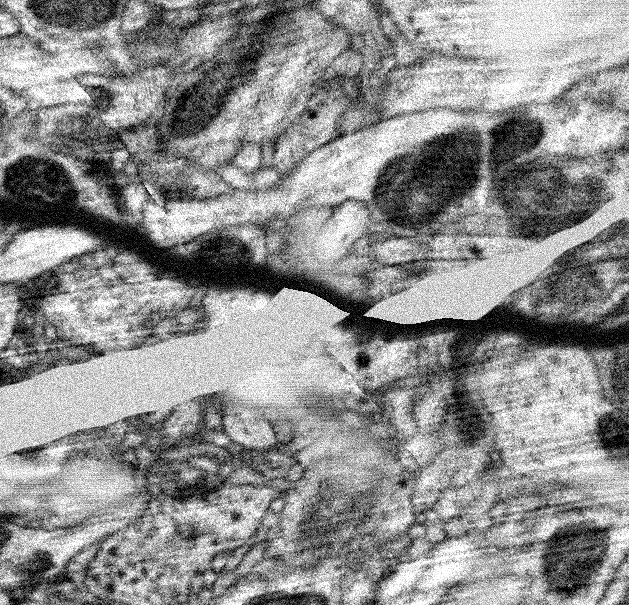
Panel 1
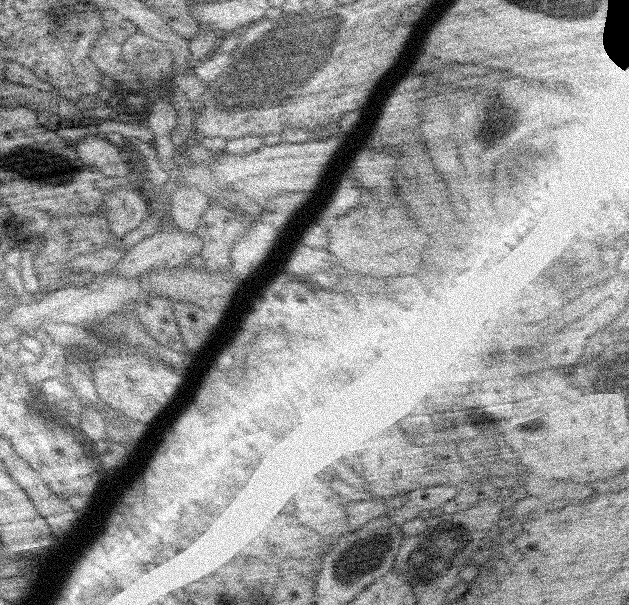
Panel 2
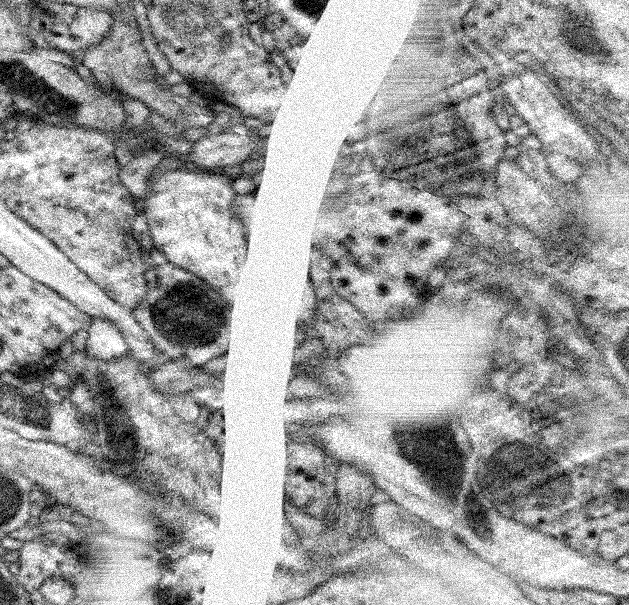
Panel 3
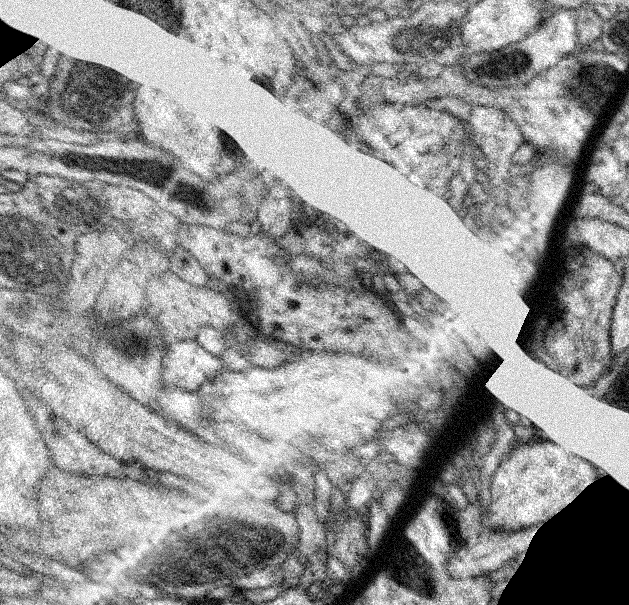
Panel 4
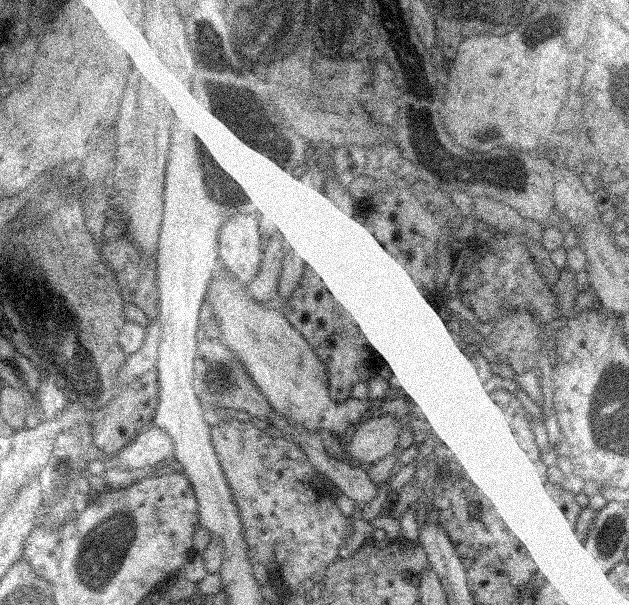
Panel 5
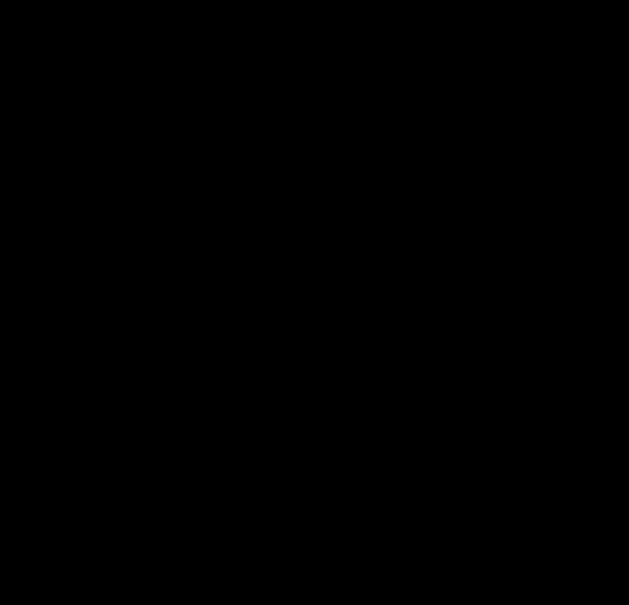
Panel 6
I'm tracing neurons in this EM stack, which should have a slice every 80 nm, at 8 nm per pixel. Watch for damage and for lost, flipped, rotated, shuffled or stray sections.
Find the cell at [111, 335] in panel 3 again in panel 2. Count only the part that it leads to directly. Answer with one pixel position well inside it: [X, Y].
[101, 155]

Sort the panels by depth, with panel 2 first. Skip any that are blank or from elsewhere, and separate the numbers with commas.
2, 4, 5, 1, 3

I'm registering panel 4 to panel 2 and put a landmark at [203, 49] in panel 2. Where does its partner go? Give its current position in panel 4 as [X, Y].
[241, 599]

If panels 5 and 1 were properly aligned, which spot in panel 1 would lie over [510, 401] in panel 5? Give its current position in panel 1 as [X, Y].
[257, 511]

